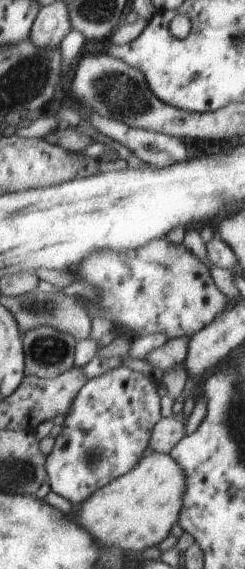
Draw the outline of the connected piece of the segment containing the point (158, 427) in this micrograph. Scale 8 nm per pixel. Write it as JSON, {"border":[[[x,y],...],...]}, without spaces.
{"border":[[[174,415],[160,418],[152,429],[149,447],[154,452],[169,454],[184,436],[186,436],[184,420]]]}

